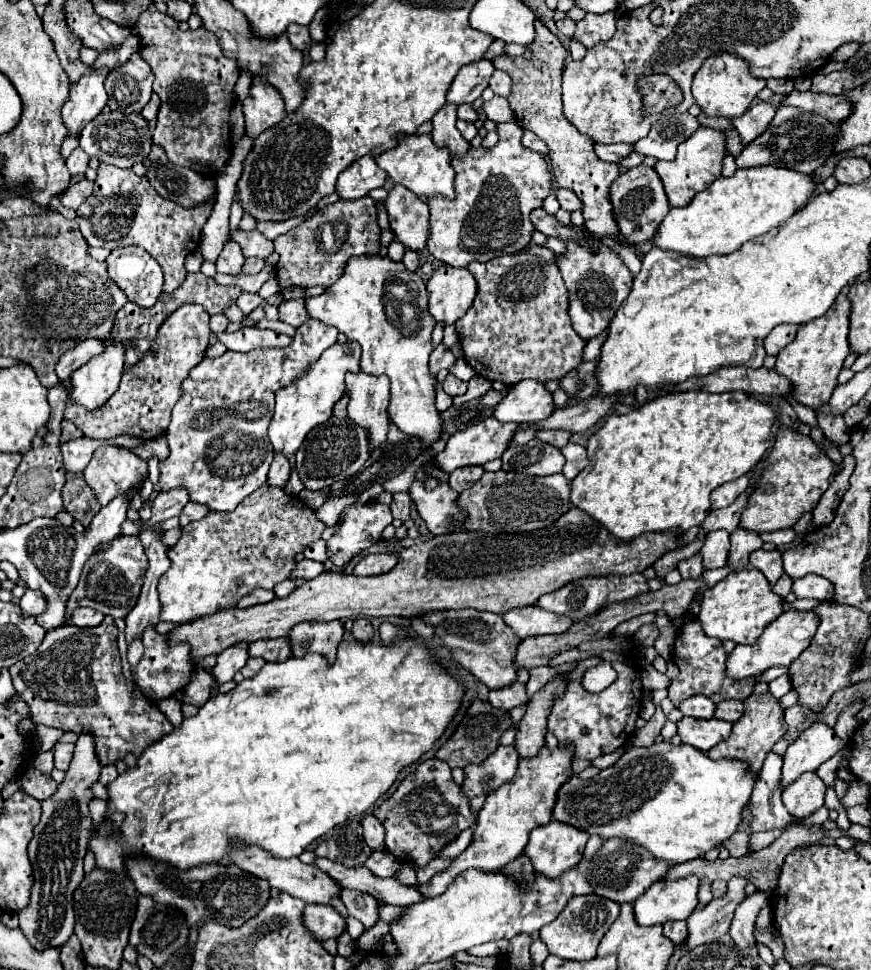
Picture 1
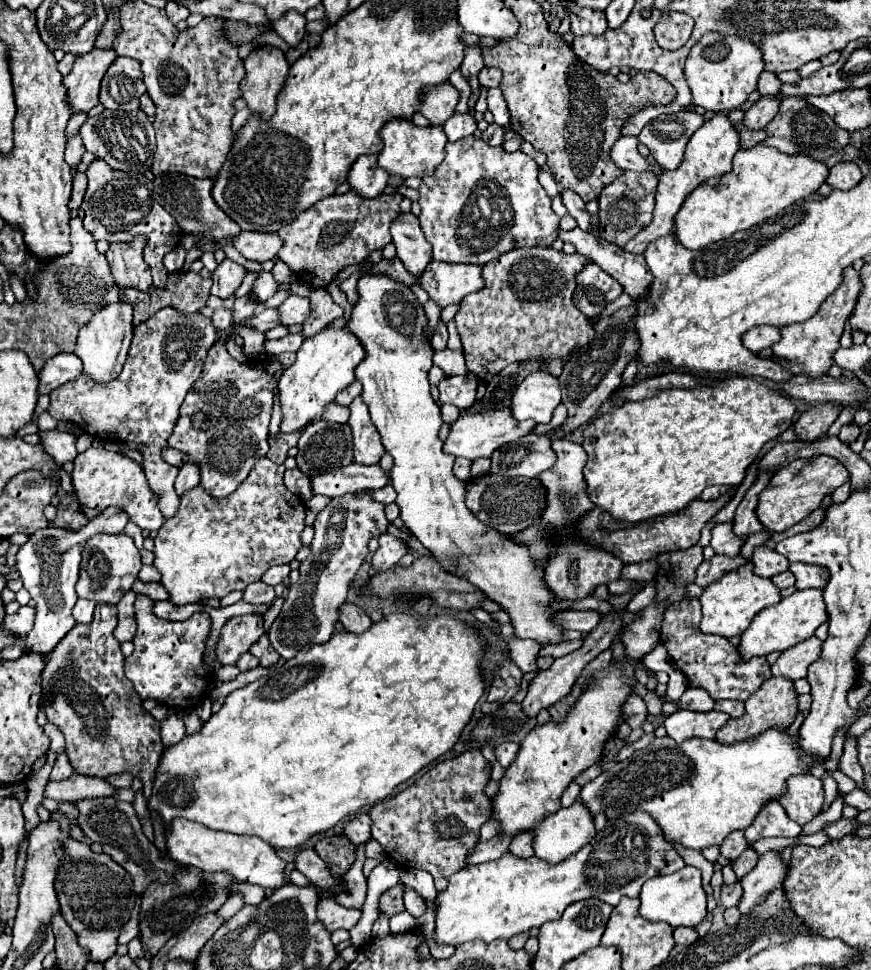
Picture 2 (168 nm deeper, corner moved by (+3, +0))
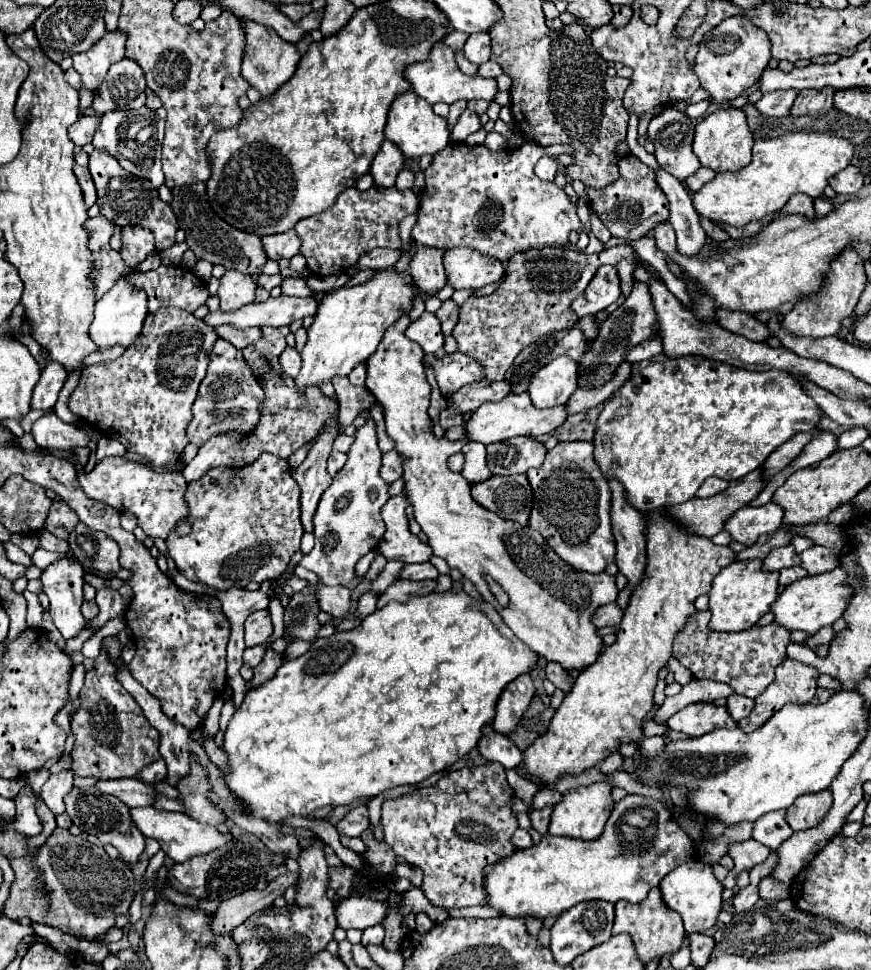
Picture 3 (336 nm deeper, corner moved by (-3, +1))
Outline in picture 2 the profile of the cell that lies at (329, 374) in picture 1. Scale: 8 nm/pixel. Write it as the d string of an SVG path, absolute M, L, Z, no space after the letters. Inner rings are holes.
M323 328L323 332L311 340L303 340L297 352L297 360L283 372L279 380L279 404L283 412L279 430L285 434L299 432L309 422L319 420L327 410L327 404L331 404L335 396L355 380L355 366L363 358L365 350L361 342L347 328Z

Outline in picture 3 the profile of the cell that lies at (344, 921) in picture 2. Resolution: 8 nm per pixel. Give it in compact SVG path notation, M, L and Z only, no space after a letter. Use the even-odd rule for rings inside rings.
M351 895L349 899L341 901L335 909L335 917L339 927L343 929L367 929L373 925L383 923L387 917L387 903L377 899L365 899L359 895Z

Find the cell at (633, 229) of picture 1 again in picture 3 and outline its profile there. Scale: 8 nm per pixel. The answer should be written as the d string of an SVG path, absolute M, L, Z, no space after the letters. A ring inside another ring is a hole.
M625 155L617 163L619 167L619 179L609 183L609 187L603 189L591 189L585 187L589 207L591 211L601 219L603 225L619 225L627 231L629 239L639 239L651 231L655 225L669 219L669 201L665 199L665 193L661 187L657 187L655 173L643 165L635 155Z

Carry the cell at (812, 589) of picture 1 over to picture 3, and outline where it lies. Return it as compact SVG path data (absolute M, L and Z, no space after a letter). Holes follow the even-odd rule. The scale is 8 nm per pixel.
M813 545L811 549L801 553L801 567L807 569L809 575L817 575L817 573L825 573L831 571L839 565L839 559L835 557L835 553L827 547L821 545Z

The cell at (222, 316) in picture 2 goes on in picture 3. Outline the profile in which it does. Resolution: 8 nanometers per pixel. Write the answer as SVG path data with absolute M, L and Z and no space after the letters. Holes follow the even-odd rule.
M227 271L221 277L221 285L217 293L217 297L221 299L221 309L237 311L247 303L253 303L255 289L257 289L257 283L251 275L243 275L239 271Z

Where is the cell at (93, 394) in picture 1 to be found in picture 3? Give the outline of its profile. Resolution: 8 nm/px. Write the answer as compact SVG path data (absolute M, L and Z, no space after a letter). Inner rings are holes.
M121 275L121 279L117 279L117 283L95 303L95 319L89 327L89 337L97 343L97 347L101 351L113 347L113 345L123 345L129 347L141 333L143 321L147 317L147 295L145 291L133 287L125 275Z

